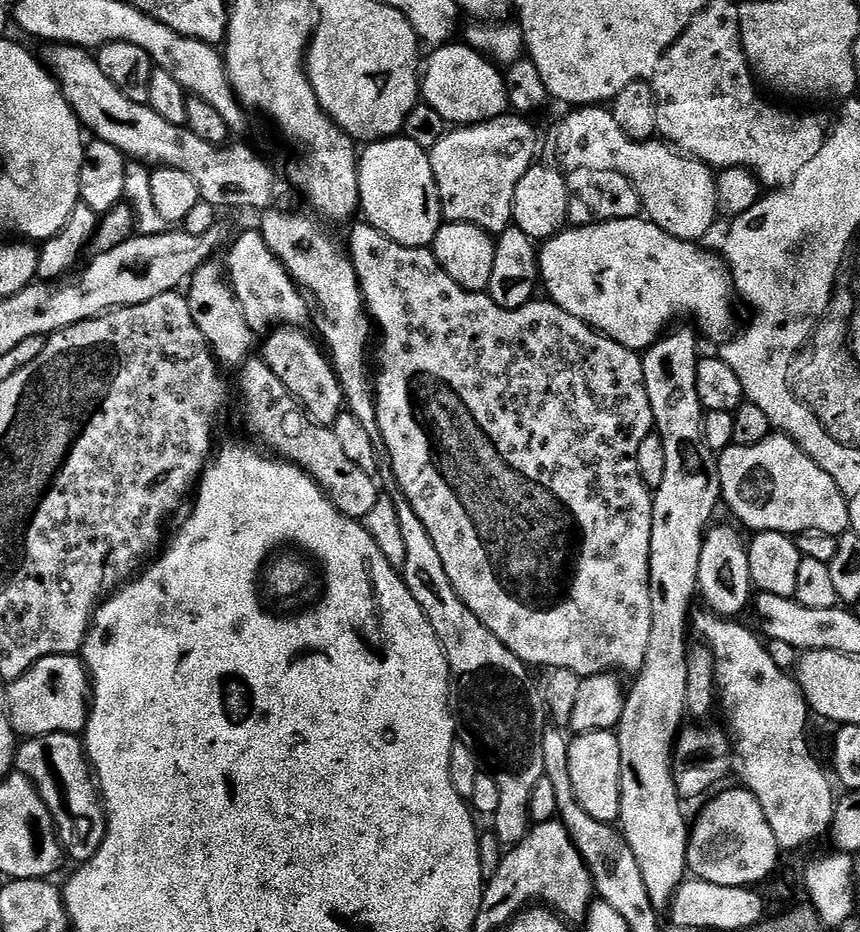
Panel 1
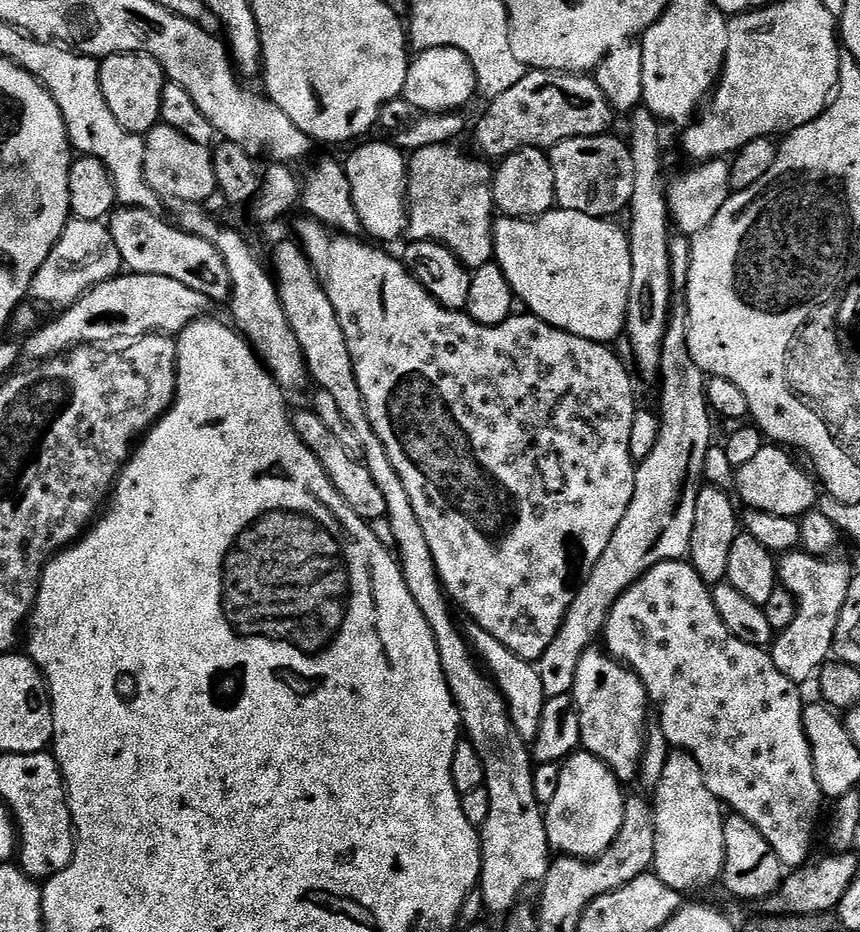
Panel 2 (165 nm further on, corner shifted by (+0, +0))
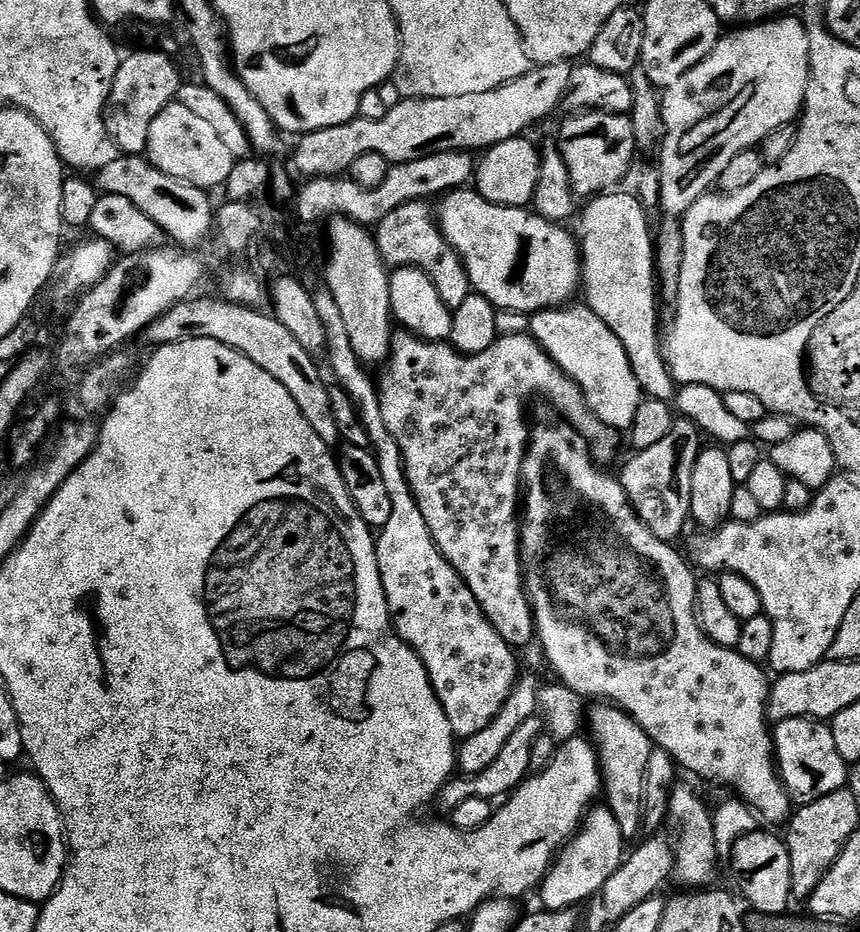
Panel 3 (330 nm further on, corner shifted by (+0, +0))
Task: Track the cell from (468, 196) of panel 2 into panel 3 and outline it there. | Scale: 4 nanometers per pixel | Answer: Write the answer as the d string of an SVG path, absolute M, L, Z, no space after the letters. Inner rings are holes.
M415 200L409 204L398 206L375 229L376 245L389 269L417 268L422 270L434 282L442 302L455 310L466 302L466 298L473 295L472 283L468 271L464 269L464 262L456 249L448 245L448 239L440 233L440 225L434 219L434 212L423 200Z

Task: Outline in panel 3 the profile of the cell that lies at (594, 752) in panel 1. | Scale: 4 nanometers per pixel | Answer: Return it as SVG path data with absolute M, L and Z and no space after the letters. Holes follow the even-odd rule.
M596 806L589 811L580 831L564 845L562 851L553 860L548 875L538 889L540 900L547 911L576 908L580 903L591 901L610 882L612 875L624 865L626 859L626 841L618 818L607 806Z

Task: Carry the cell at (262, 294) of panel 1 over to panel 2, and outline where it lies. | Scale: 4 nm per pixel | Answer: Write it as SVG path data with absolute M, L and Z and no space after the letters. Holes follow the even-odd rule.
M120 206L113 211L106 225L112 232L115 246L118 246L123 267L129 273L162 274L162 278L174 278L190 286L190 290L206 294L206 298L214 302L227 301L232 294L232 283L224 259L216 247L194 234L183 232L162 217L131 206Z

